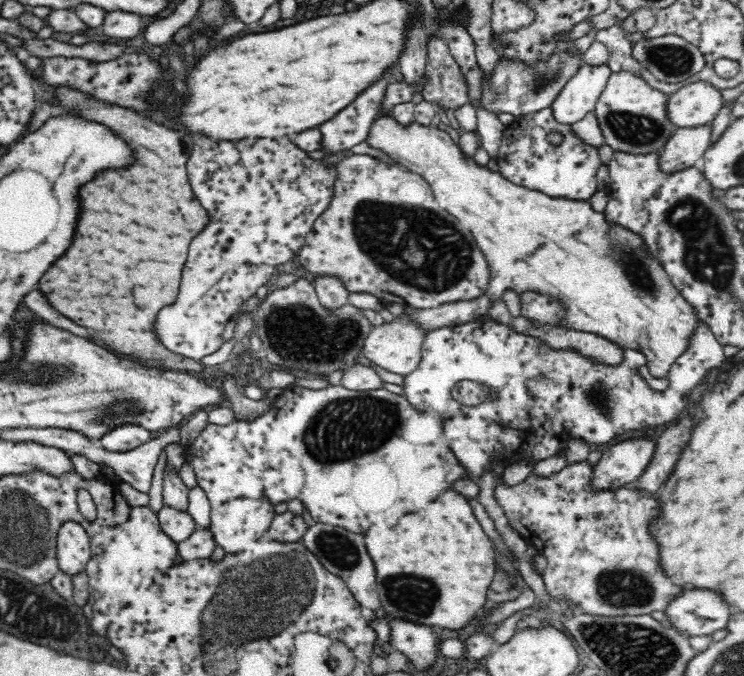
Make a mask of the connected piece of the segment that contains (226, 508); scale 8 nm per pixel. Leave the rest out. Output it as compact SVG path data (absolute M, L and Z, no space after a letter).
M238 498L228 504L211 507L211 520L208 528L214 535L214 543L220 546L225 555L242 554L243 550L251 547L258 539L261 539L270 522L274 518L274 511L268 500L254 500L254 498Z

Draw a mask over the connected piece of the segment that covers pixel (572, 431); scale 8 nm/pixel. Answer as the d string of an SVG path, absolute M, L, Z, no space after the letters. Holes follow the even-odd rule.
M480 316L466 324L428 331L420 346L420 362L416 370L404 377L402 389L404 397L414 409L430 409L438 413L444 439L449 442L455 458L464 467L464 476L479 485L480 477L496 464L536 464L565 452L570 440L579 439L585 441L588 446L603 445L627 431L646 431L646 428L654 429L678 421L678 417L685 411L682 394L700 385L702 377L711 368L721 369L726 359L723 346L716 341L714 333L704 322L698 325L695 335L689 341L687 351L671 364L669 387L664 391L656 391L650 388L638 372L645 364L646 357L634 349L625 350L622 362L610 366L605 362L582 356L577 350L550 348L536 337L520 334L507 324ZM460 380L481 382L489 386L497 397L478 406L460 404L451 398L452 386Z

